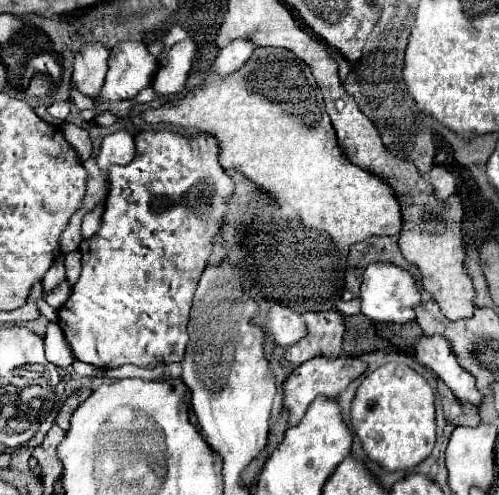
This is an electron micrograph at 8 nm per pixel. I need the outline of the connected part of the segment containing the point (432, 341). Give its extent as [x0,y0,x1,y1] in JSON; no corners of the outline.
[415,335,483,405]

